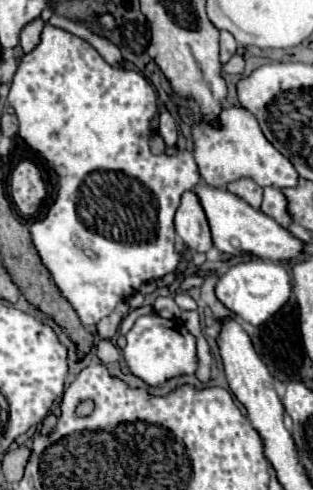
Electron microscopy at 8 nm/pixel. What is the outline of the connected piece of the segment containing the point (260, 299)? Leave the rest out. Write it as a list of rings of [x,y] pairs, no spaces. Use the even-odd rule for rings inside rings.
[[[255,258],[251,262],[237,264],[229,268],[217,282],[215,286],[217,298],[241,320],[259,326],[265,320],[269,320],[291,296],[291,284],[289,284],[289,272],[277,264],[277,262],[267,262],[261,258]]]

